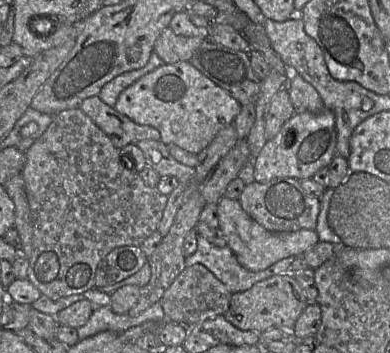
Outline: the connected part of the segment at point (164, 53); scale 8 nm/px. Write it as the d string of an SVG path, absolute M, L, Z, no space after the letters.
M169 27L159 35L154 45L154 52L165 64L189 61L194 52L206 39L176 35Z

